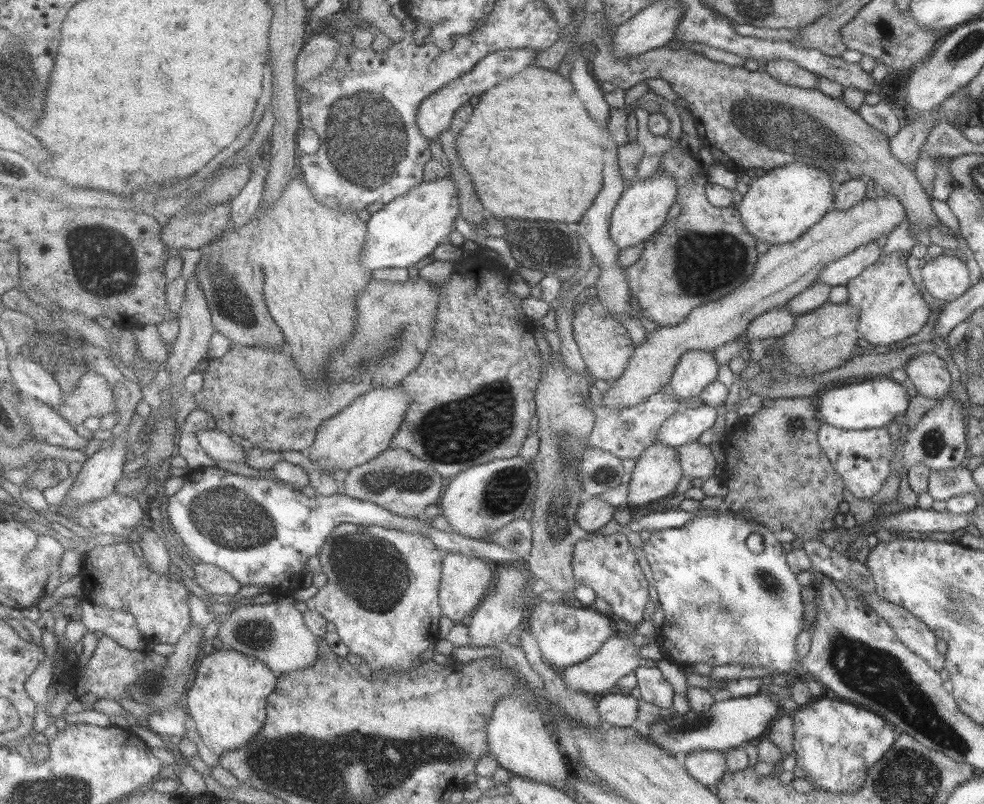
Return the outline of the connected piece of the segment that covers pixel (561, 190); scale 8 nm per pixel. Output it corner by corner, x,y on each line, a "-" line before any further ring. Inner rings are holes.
531,65
515,76
513,82
505,80
505,84
489,90
489,94
479,98
469,122
458,138
458,151
463,166
473,174
473,182
477,192
481,194
485,208
495,216
513,216
513,218
531,218
531,220
546,220
564,222
576,225
581,220
581,214
588,210
603,188
601,174
601,156
603,156
603,138
609,138
607,128
601,128
581,104
581,98
565,76
557,71
-
469,128
479,128
481,138
469,138

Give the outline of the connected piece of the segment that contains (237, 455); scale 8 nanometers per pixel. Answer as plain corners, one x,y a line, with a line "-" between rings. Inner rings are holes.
219,429
199,430
199,441
205,452
216,461
246,463
247,450
241,444
233,442
231,436

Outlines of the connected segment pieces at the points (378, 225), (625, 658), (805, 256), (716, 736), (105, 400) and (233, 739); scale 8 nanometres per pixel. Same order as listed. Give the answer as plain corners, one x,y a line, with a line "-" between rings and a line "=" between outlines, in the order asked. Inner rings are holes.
452,178
423,181
370,216
367,221
368,244
362,256
362,263
371,272
389,267
411,268
433,254
439,244
449,243
449,236
453,230
457,231
456,222
461,215
460,188
=
613,635
608,641
605,641
596,653
591,657
587,657
576,665
565,668
562,673
567,681
567,684
575,690
581,691
589,696
593,696
595,692
606,692
613,686
622,676
633,672
639,664
640,646
634,646
629,639
629,636
622,638
621,636
=
893,196
864,198
849,210
827,211
819,222
791,242
771,245
767,251
758,255
753,272
738,288
718,300
692,309
677,325
657,328
636,346
624,373
610,383
604,394
601,393
602,406
633,406
649,396
659,395
658,390
670,381
679,358
685,352
713,352
718,346
736,340
759,314
785,306
793,296
813,285
823,267
849,254
855,247
876,240
881,234
886,236
905,218
901,203
=
755,693
713,703
703,712
689,709
686,713
679,714
675,711
672,717
664,712
655,724
648,725
649,733
645,738
668,750
673,756
675,752
686,755
697,749
729,751
743,746
751,738
757,738
768,730
777,714
773,699
772,695
=
88,369
80,378
74,391
65,394
60,404
59,413
75,427
93,416
105,418
109,414
121,416
117,406
115,389
106,376
=
217,647
215,652
206,654
196,668
192,687
187,690
187,704
193,726
198,730
205,745
221,756
225,751
245,746
264,727
268,718
268,696
276,692
278,676
273,669
256,656

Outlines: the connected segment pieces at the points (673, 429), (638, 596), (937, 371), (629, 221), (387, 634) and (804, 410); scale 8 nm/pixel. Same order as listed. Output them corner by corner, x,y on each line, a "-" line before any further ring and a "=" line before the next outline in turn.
705,404
697,407
682,405
665,422
653,442
677,448
698,440
699,435
715,422
715,407
=
595,532
588,533
577,544
574,550
574,559
572,562
574,576
578,586
588,586
593,590
594,596
602,598
609,604
611,615
615,618
631,623
637,627
643,618
643,608
647,604
649,597
647,596
647,582
643,578
641,568
637,566
637,558
633,554
631,544
625,540
622,533
615,534
597,534
=
933,354
911,356
905,364
905,375
917,394
930,399
941,398
950,388
951,380
945,362
=
659,168
651,176
641,180
635,179
633,180
633,184
627,184
622,195
617,199
610,216
608,231
616,248
621,250
622,248
636,245
639,241
649,240
649,238
651,238
651,236
667,221
665,216
667,216
669,206
671,206
675,200
676,192
677,185
673,177
663,171
659,171
=
341,524
328,537
319,556
321,571
329,581
305,603
310,610
316,610
334,624
349,652
358,654
372,672
412,669
421,664
421,652
431,649
433,642
441,638
441,616
444,612
440,590
444,559
439,550
431,537
421,533
408,533
393,527
=
793,397
793,398
776,398
776,399
765,399
759,410
753,413
751,416
746,416
740,419
739,422
732,426
732,430
723,436
721,440
721,448
724,452
723,462
725,463
723,469
719,472
721,479
724,481
727,487
727,494
722,498
724,507
732,512
744,516
744,518
752,519
753,523
759,523
767,527
767,530
773,531
777,534
782,529
789,529
795,534
794,541
790,544
793,549
802,548
805,540
813,540
820,538
822,532
828,532
833,530
834,523
833,518
839,512
837,506
839,502
843,501
844,497
844,486
841,477
836,473
830,460
826,457
826,454
821,450
819,444
817,444
817,430
819,429
820,422
817,419
815,399
810,397

